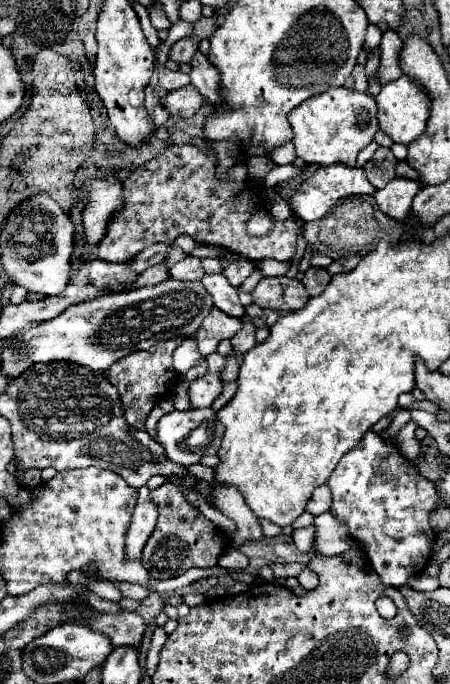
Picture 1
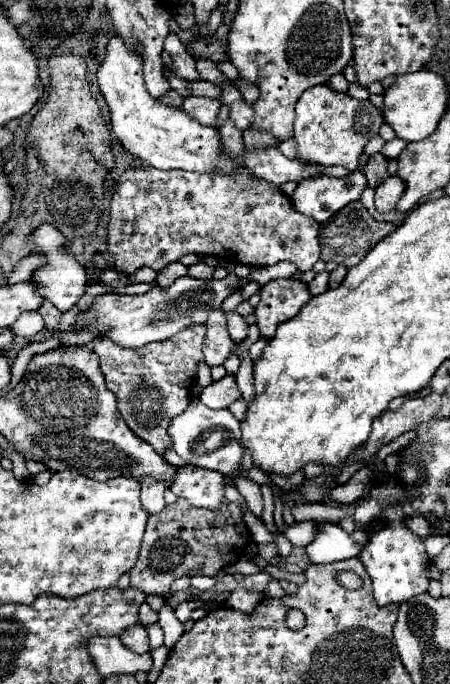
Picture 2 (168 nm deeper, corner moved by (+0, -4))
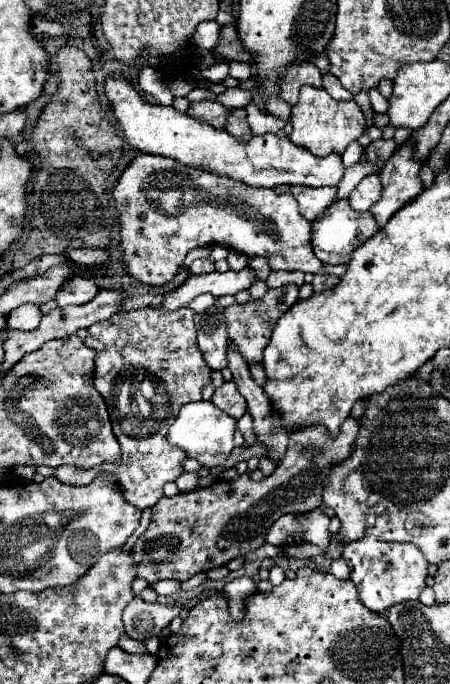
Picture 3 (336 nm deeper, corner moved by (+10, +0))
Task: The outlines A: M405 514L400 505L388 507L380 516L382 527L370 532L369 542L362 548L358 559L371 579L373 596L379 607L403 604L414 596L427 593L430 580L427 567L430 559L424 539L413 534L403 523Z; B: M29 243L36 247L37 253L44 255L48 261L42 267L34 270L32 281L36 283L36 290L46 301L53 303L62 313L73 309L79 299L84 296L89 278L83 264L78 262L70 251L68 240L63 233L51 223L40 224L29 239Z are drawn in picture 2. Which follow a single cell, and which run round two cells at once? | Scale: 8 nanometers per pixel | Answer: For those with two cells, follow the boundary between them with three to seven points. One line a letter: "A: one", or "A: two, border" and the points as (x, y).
A: one
B: one

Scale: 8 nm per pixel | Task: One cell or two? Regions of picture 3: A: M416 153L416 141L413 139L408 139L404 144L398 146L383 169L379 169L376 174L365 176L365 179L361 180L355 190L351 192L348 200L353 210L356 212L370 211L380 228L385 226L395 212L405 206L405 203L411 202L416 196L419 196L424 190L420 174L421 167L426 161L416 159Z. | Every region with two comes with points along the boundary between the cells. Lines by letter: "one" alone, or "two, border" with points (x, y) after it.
A: two, border (378, 173), (382, 192), (380, 198), (370, 210)

